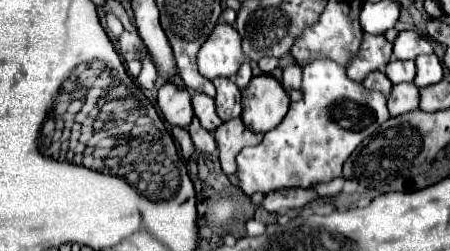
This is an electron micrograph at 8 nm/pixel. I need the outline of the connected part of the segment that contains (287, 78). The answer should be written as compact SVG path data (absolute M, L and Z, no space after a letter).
M290 62L282 68L282 84L288 88L300 88L300 66L296 62Z

